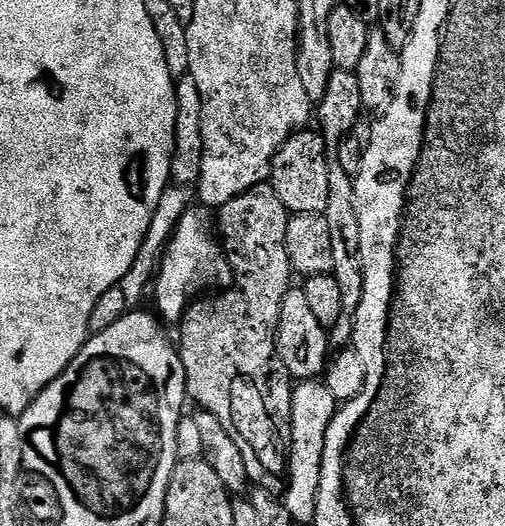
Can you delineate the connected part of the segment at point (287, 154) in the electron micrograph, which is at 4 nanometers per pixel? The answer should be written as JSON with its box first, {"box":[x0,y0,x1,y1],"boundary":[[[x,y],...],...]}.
{"box":[271,130,329,216],"boundary":[[[298,130],[283,142],[273,159],[271,183],[279,202],[290,214],[320,216],[327,210],[329,161],[325,140],[320,131]]]}

